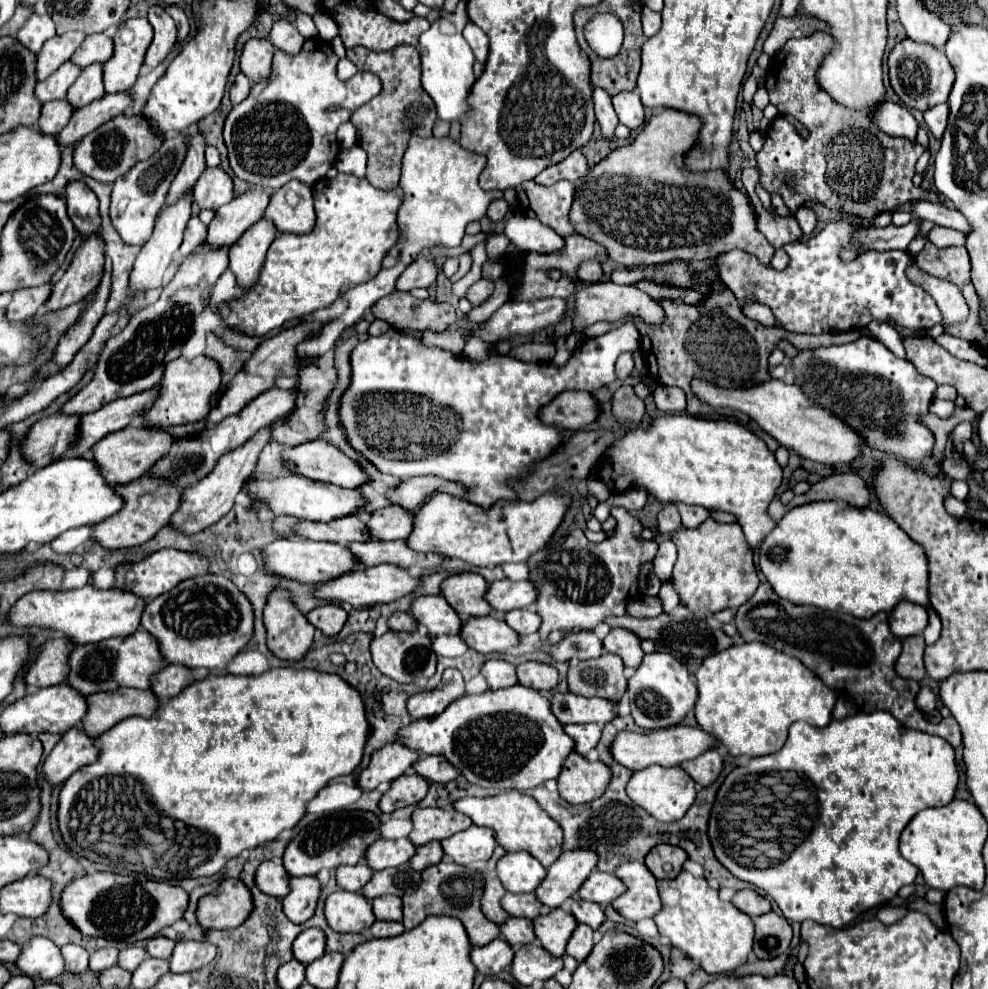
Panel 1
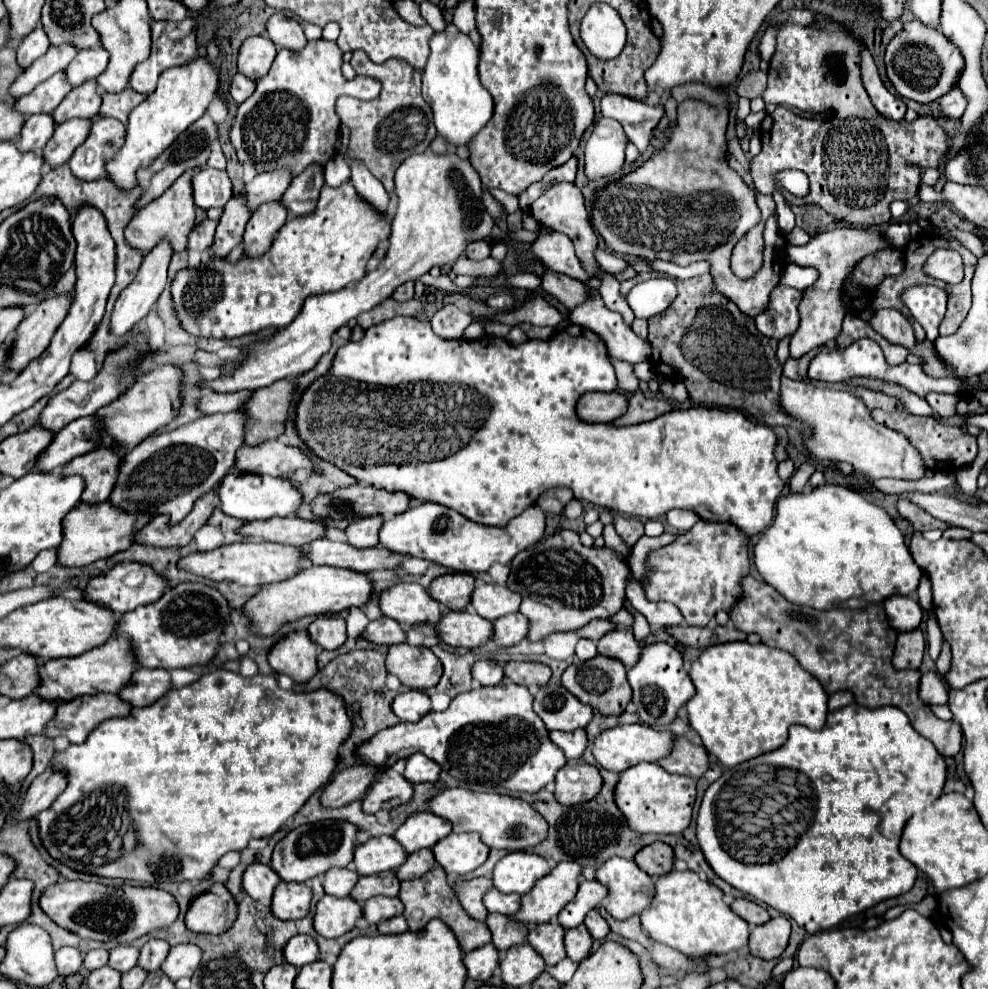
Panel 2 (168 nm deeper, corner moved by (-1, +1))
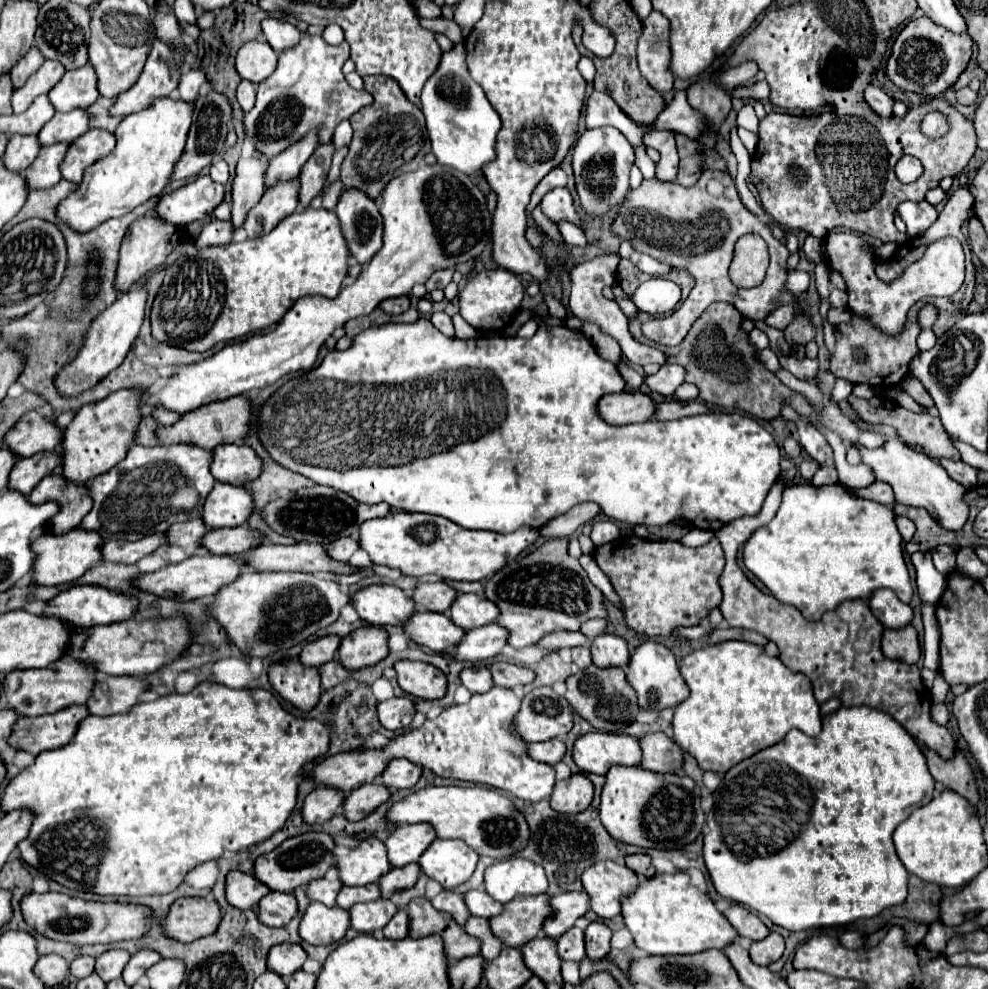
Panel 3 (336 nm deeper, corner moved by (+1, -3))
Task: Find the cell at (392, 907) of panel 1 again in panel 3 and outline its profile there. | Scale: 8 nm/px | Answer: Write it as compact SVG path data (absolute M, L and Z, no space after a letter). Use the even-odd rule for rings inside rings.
M384 898L366 904L354 904L354 908L350 908L350 924L358 932L374 932L384 928L396 912L398 906Z

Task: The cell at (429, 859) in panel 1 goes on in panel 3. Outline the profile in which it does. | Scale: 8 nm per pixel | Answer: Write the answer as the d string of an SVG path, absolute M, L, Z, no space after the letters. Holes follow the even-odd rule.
M406 864L402 868L392 868L386 876L380 878L380 890L382 890L382 896L388 898L392 892L396 890L406 890L406 888L412 888L416 884L420 876L420 864Z

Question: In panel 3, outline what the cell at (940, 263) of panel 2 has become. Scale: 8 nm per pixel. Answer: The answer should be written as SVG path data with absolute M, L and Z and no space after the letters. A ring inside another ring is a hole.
M830 232L826 238L826 248L830 256L830 266L840 270L846 284L848 284L848 306L856 316L872 322L878 330L886 334L900 334L904 330L908 308L920 300L929 297L950 297L959 290L964 282L964 252L962 244L954 238L942 238L928 246L926 254L910 264L904 272L904 278L896 278L894 282L886 284L874 274L874 254L862 250L866 244L858 234L852 232Z

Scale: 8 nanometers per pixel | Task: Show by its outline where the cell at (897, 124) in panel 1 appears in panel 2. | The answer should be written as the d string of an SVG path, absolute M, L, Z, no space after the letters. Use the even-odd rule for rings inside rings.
M862 48L862 80L866 86L866 92L872 100L872 104L876 106L876 110L892 120L902 120L904 112L906 112L906 104L902 102L900 96L894 96L886 90L884 82L878 76L876 64L868 52L868 48Z

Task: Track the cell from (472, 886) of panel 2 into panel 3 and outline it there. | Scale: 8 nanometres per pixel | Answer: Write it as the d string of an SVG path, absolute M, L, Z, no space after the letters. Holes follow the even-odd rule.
M442 890L434 900L432 900L434 908L450 912L454 916L454 920L462 926L466 924L466 920L470 918L470 912L466 910L466 902L464 902L464 894L452 892L452 890Z

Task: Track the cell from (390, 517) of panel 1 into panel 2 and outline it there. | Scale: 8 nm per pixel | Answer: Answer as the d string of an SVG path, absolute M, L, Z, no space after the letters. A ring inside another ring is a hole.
M376 516L348 524L348 528L346 528L348 540L346 542L352 544L354 548L376 546L376 532L380 530L380 524L382 524L382 520L376 520Z

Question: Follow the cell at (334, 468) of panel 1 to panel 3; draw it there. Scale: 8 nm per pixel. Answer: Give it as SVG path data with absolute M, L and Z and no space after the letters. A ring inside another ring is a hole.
M222 444L214 448L210 472L218 482L240 486L262 474L262 458L248 444Z

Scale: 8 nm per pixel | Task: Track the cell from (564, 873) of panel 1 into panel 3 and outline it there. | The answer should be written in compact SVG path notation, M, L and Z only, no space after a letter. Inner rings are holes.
M520 896L504 904L504 912L490 918L492 932L506 944L520 948L528 940L540 936L542 924L550 916L550 896Z

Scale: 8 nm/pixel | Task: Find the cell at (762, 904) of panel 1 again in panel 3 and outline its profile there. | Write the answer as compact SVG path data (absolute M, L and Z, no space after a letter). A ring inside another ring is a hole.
M732 904L724 916L728 918L728 922L738 930L740 936L746 936L746 938L752 938L752 940L762 940L768 936L768 928L766 924L754 914L750 912L748 908L740 906L740 904Z

